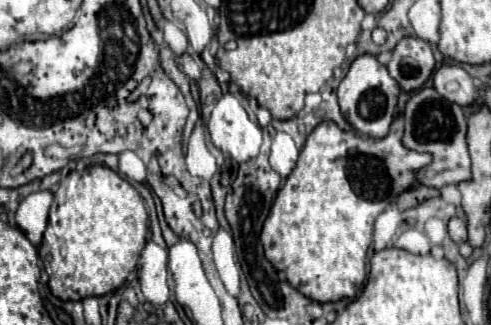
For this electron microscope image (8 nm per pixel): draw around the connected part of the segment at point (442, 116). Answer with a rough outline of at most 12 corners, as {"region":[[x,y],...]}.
{"region":[[421,88],[405,106],[403,144],[433,156],[423,186],[471,180],[467,116]]}

